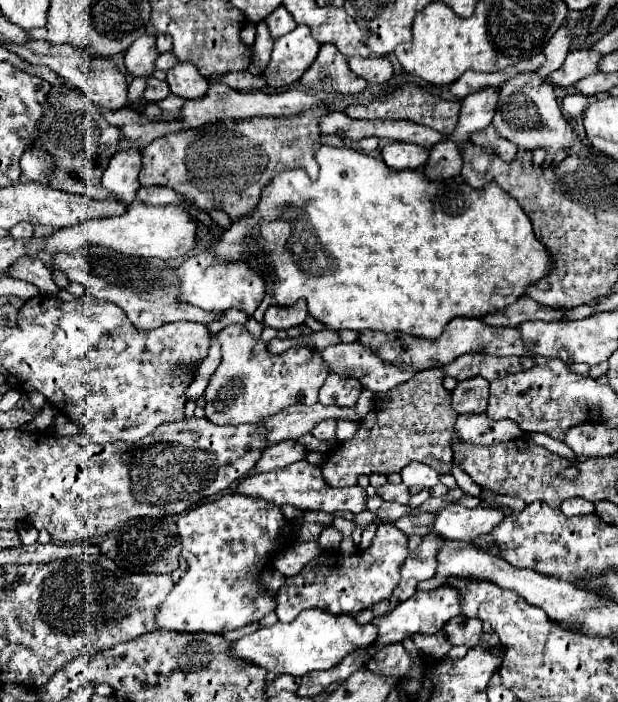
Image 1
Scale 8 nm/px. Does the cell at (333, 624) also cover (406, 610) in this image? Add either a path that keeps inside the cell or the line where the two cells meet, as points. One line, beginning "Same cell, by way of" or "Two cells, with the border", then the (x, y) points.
Two cells, with the border (367, 653), (368, 650), (371, 647), (373, 647), (373, 645), (377, 642), (379, 634), (378, 626), (373, 625), (373, 622)

